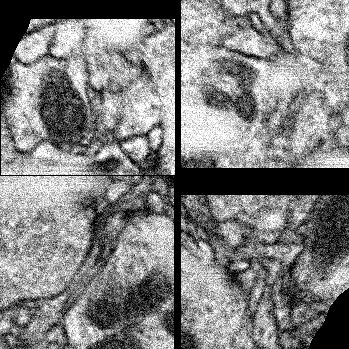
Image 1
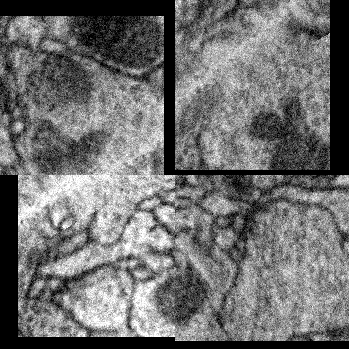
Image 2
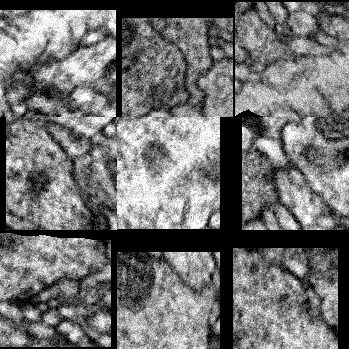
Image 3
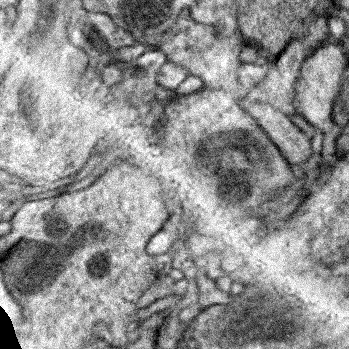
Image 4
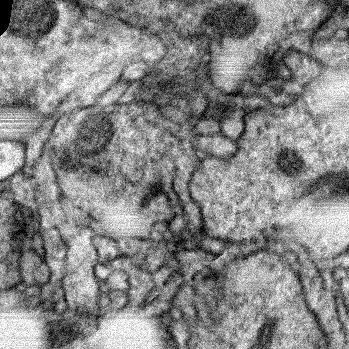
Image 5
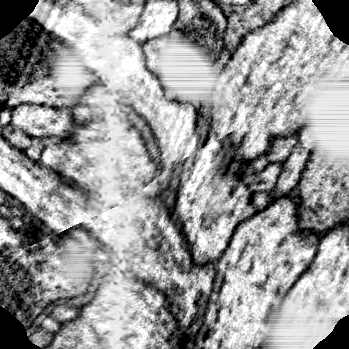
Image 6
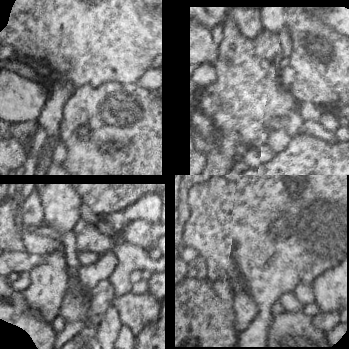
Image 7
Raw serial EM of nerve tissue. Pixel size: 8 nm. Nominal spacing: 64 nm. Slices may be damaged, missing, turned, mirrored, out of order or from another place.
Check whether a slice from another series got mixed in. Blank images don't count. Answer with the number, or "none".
6

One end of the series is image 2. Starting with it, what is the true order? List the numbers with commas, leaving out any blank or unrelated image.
2, 1, 4, 5, 7, 3

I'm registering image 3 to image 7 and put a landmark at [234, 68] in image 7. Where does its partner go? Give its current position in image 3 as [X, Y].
[250, 295]

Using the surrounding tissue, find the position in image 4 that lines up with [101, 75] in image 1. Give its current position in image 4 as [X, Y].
[208, 16]

